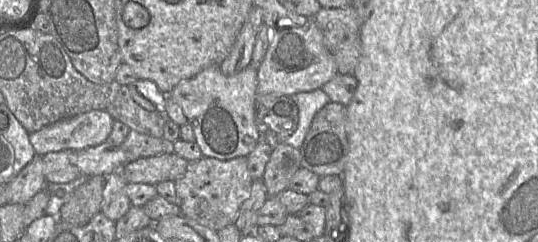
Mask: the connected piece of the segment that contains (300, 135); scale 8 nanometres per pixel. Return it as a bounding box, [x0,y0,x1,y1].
[279,88,331,149]

